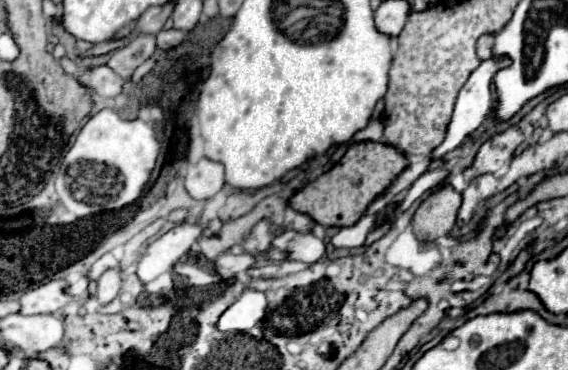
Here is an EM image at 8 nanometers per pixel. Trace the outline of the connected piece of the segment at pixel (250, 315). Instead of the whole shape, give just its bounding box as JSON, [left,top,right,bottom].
[219,289,269,331]

